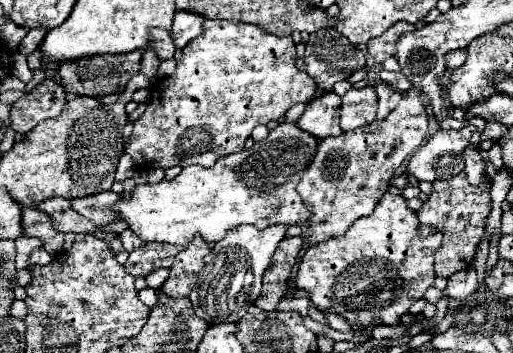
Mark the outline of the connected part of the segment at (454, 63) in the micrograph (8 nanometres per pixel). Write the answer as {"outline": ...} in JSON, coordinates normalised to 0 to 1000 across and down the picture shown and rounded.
{"outline":[[[889,142],[889,147],[877,147],[877,153],[869,159],[869,176],[873,176],[873,204],[881,204],[881,198],[897,193],[897,187],[908,176],[908,159],[912,159],[912,147],[908,147],[908,142]]]}

